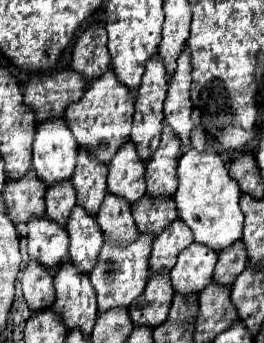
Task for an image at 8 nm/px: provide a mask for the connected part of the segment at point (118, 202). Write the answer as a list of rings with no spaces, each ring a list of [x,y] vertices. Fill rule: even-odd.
[[[108,192],[96,218],[104,236],[108,238],[120,238],[120,242],[128,242],[128,238],[136,238],[138,234],[138,228],[130,212],[130,204],[122,196]]]

